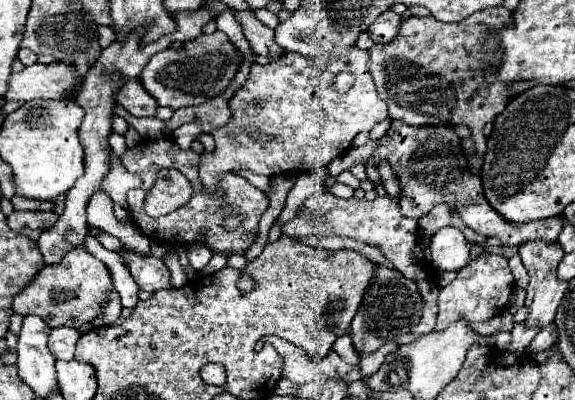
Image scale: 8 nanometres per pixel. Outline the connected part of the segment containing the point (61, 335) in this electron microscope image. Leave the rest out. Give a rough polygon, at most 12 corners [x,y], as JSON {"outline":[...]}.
{"outline":[[52,329],[48,347],[56,359],[74,357],[78,329]]}

